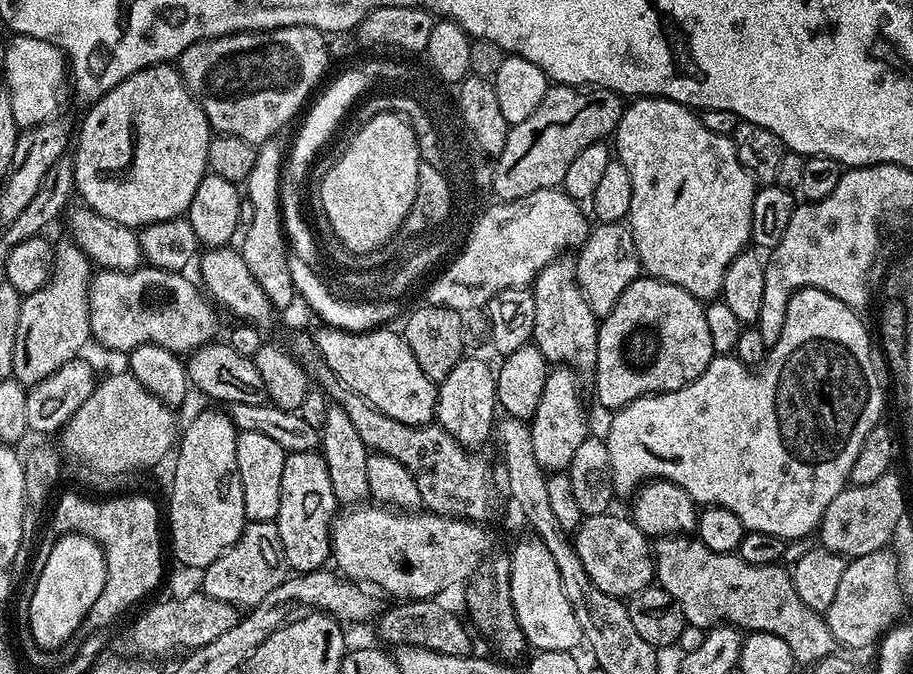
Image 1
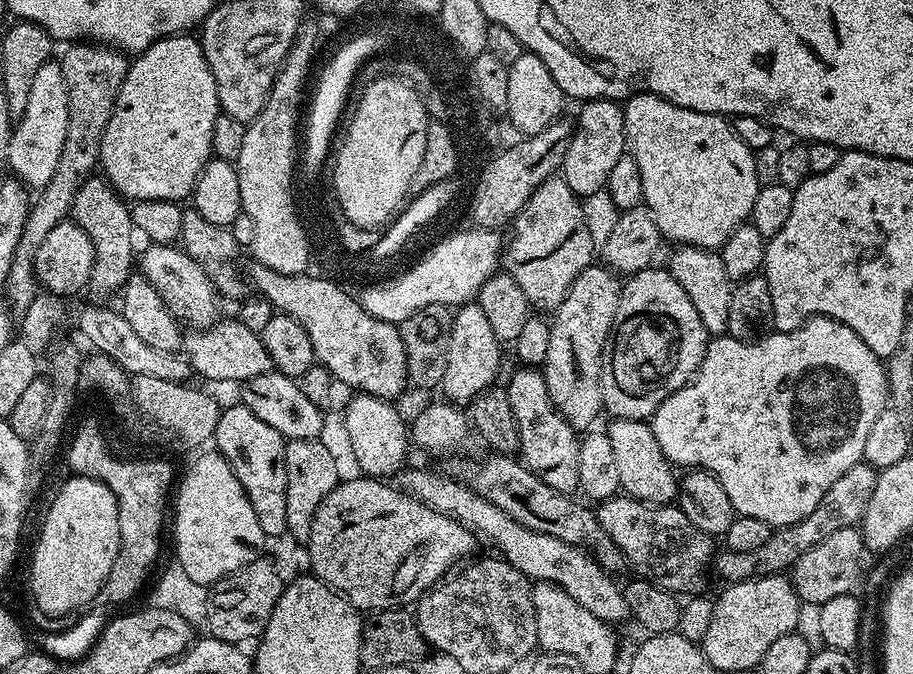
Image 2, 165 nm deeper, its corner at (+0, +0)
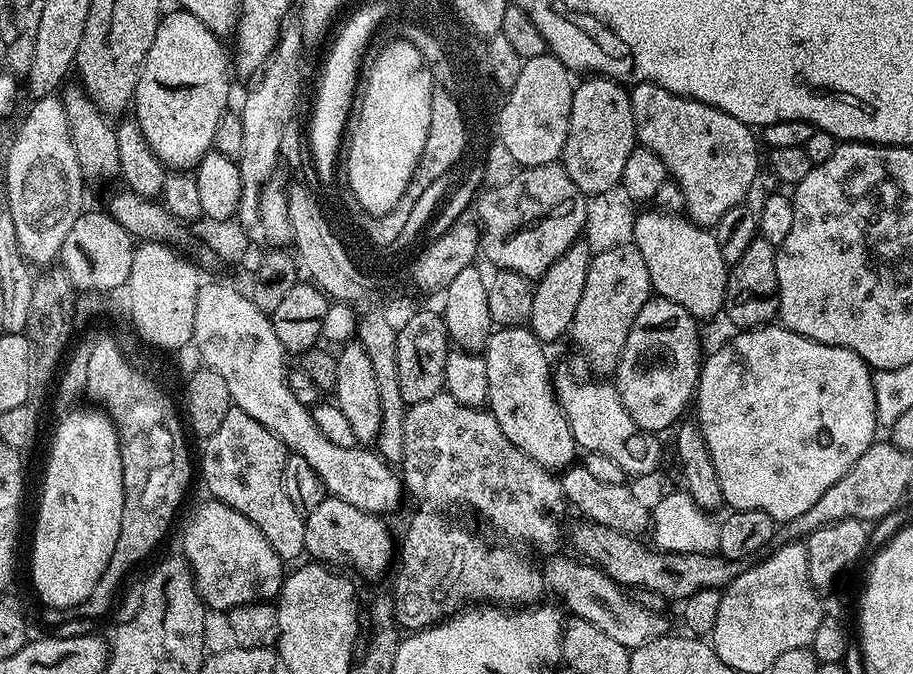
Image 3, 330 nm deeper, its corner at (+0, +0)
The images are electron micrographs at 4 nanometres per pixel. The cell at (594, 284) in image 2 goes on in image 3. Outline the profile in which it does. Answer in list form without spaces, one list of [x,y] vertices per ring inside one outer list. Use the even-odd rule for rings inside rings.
[[[635,243],[605,247],[603,251],[597,251],[590,262],[582,299],[578,301],[578,310],[574,310],[570,340],[584,351],[585,358],[600,371],[597,373],[612,374],[626,346],[626,338],[634,326],[638,310],[646,306],[654,293],[650,270],[646,270],[646,262],[642,262],[642,254]]]

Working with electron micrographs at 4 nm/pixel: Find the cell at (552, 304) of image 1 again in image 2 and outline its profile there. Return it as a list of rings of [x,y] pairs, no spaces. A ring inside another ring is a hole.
[[[553,178],[542,182],[542,186],[530,194],[510,225],[512,237],[509,240],[507,237],[502,252],[502,268],[518,282],[533,309],[541,308],[548,313],[555,310],[566,298],[574,278],[593,263],[598,244],[592,241],[580,204],[583,204],[581,197],[573,194],[563,178]]]

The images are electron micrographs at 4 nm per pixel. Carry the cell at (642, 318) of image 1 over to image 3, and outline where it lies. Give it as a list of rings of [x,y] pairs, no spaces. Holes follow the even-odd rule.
[[[653,295],[638,310],[616,364],[614,383],[630,418],[639,428],[653,434],[660,434],[663,428],[671,429],[681,419],[684,407],[693,403],[702,363],[699,327],[696,317],[678,306],[678,302],[658,295]]]

